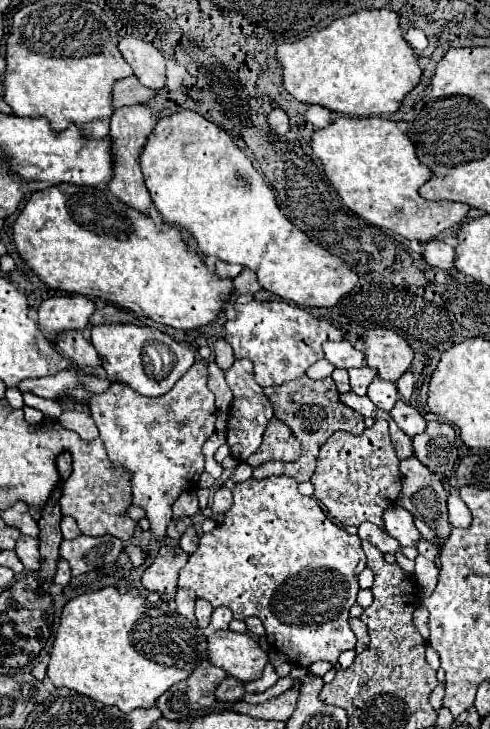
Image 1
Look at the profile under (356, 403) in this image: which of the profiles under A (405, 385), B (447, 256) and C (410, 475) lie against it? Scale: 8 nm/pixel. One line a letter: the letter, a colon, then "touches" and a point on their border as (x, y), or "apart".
A: apart
B: apart
C: apart

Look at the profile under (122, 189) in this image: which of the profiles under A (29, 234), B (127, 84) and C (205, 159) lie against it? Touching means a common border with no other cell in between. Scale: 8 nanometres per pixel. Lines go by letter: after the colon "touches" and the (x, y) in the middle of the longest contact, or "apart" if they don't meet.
A: touches (125, 204)
B: touches (131, 104)
C: touches (140, 166)

